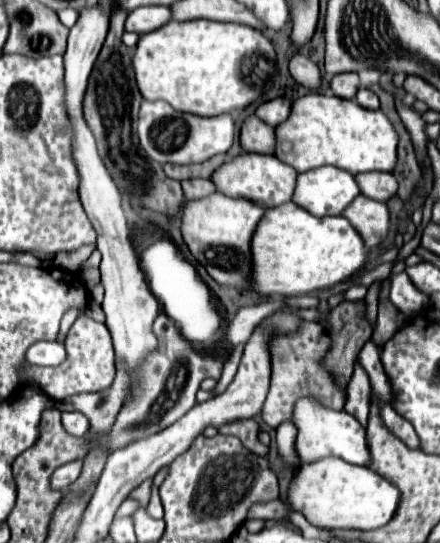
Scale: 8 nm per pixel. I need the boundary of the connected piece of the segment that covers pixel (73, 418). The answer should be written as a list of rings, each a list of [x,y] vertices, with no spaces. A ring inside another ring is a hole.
[[[70,411],[70,413],[62,413],[62,425],[68,433],[72,435],[86,435],[90,429],[88,417],[80,411]]]

